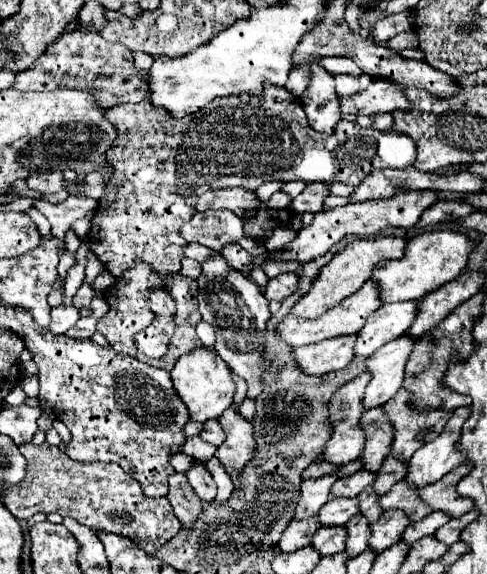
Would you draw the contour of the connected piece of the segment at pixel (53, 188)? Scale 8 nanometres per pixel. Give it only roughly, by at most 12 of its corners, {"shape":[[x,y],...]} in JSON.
{"shape":[[54,171],[36,173],[26,179],[28,189],[56,193],[64,189],[62,175]]}

